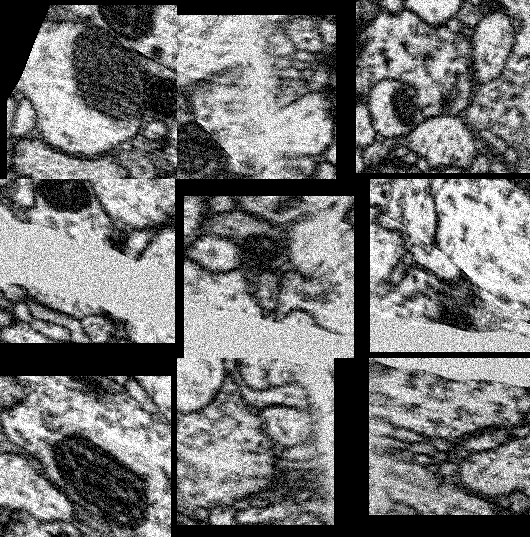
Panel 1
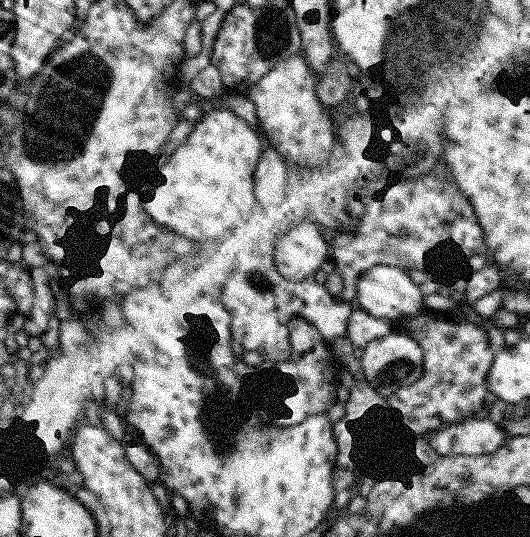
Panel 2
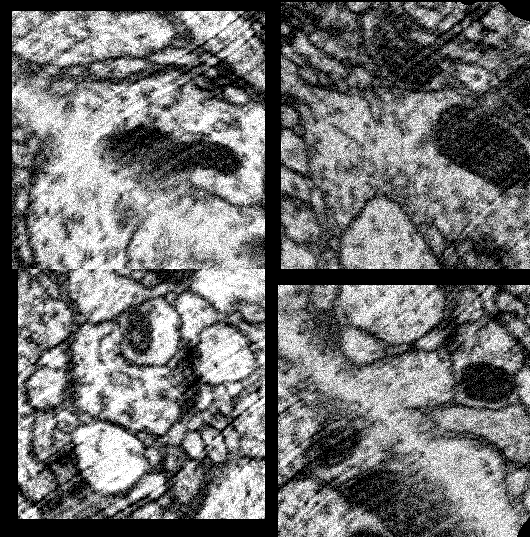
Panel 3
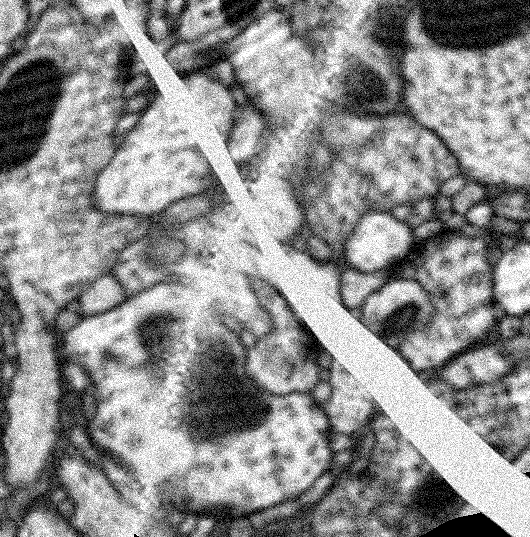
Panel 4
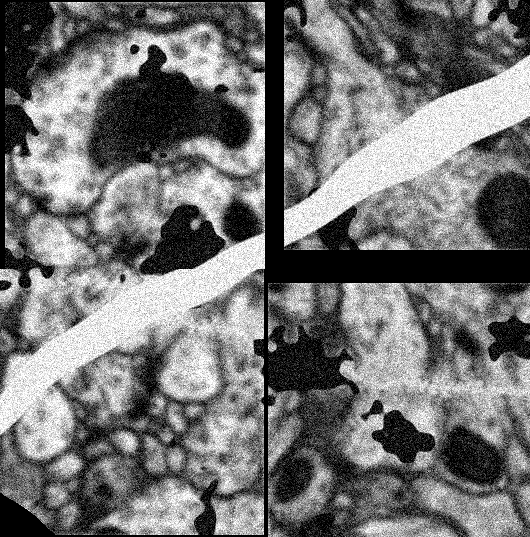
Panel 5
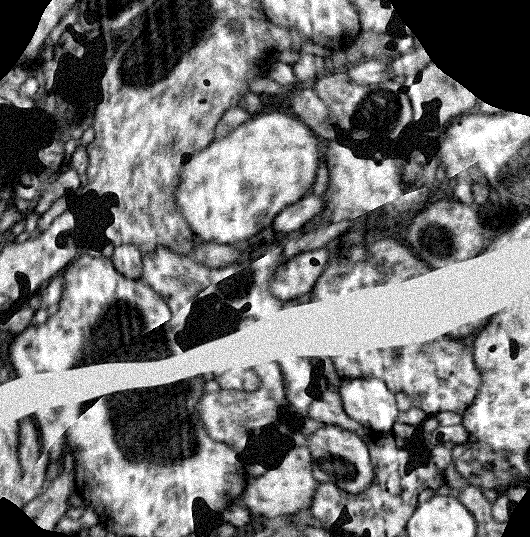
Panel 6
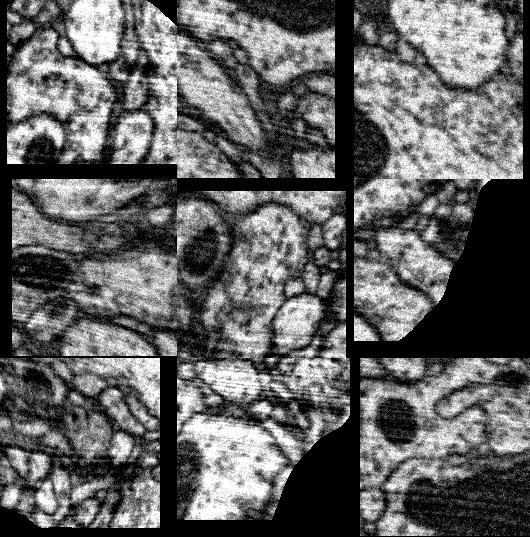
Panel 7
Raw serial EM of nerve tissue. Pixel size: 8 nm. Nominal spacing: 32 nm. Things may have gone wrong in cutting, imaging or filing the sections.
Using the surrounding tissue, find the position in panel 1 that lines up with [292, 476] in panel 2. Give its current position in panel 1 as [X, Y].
[475, 218]

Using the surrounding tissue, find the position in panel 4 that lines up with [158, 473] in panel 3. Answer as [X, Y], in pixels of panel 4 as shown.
[522, 233]

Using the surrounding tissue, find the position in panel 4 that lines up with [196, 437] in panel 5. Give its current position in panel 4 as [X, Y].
[420, 189]

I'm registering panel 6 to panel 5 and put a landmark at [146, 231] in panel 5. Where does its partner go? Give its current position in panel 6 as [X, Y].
[272, 400]

